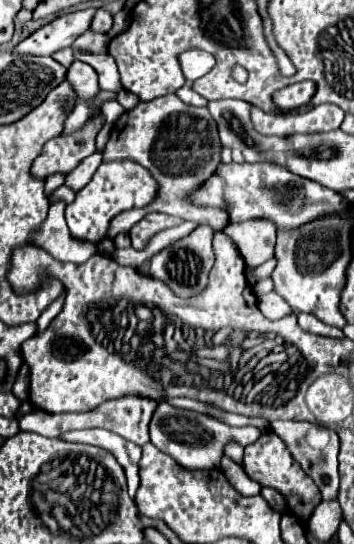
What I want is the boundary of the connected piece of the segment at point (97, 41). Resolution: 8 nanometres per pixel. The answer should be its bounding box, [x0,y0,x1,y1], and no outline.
[73,31,111,53]

